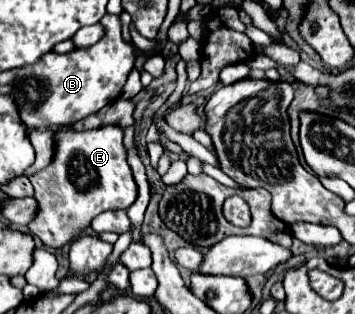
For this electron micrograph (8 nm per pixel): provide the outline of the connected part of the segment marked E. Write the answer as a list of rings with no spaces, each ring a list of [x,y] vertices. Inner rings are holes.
[[[114,124],[82,132],[76,132],[72,126],[64,126],[64,132],[56,132],[52,162],[30,176],[34,198],[42,204],[42,210],[28,228],[46,246],[62,248],[70,244],[90,226],[92,218],[106,210],[126,210],[136,200],[138,186],[126,160],[122,138],[124,130]]]

